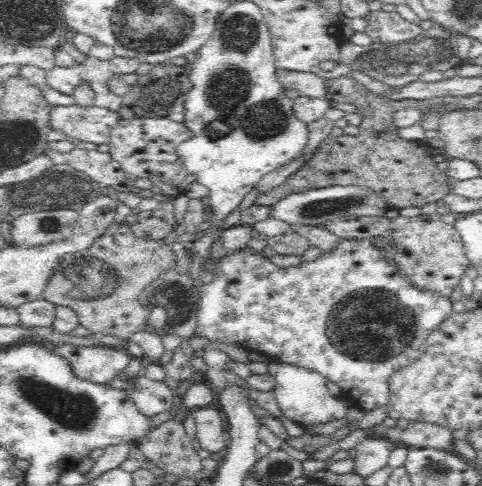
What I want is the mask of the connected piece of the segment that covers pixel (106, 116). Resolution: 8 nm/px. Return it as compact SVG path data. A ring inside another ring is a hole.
M95 104L92 106L82 107L80 105L52 106L49 112L49 121L47 125L49 130L56 130L64 134L66 138L79 140L83 142L93 142L105 148L110 131L118 124L120 116L108 109L98 108Z

